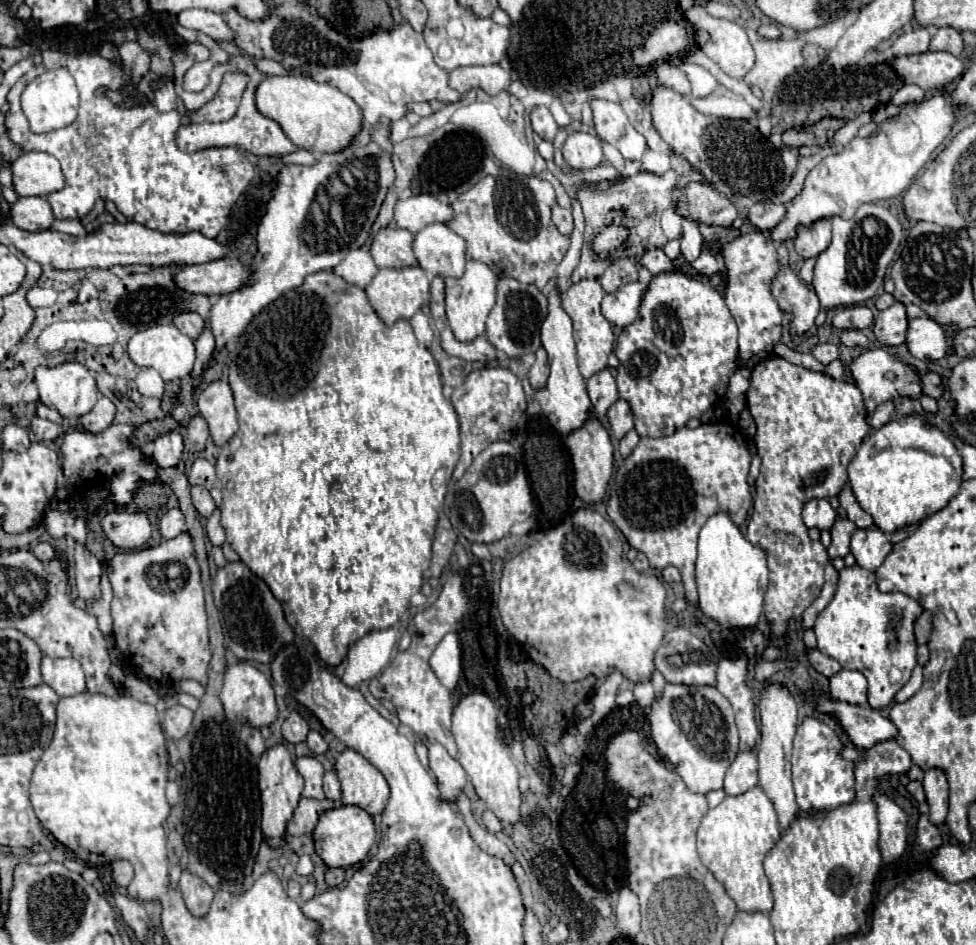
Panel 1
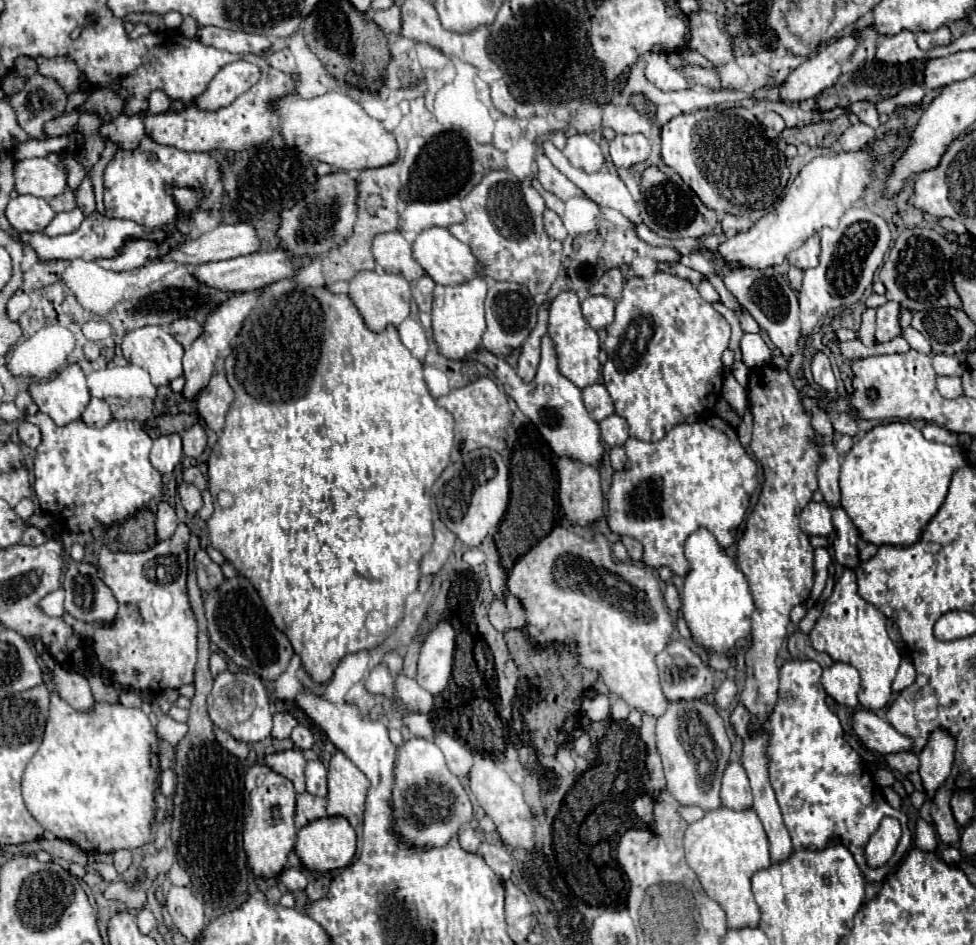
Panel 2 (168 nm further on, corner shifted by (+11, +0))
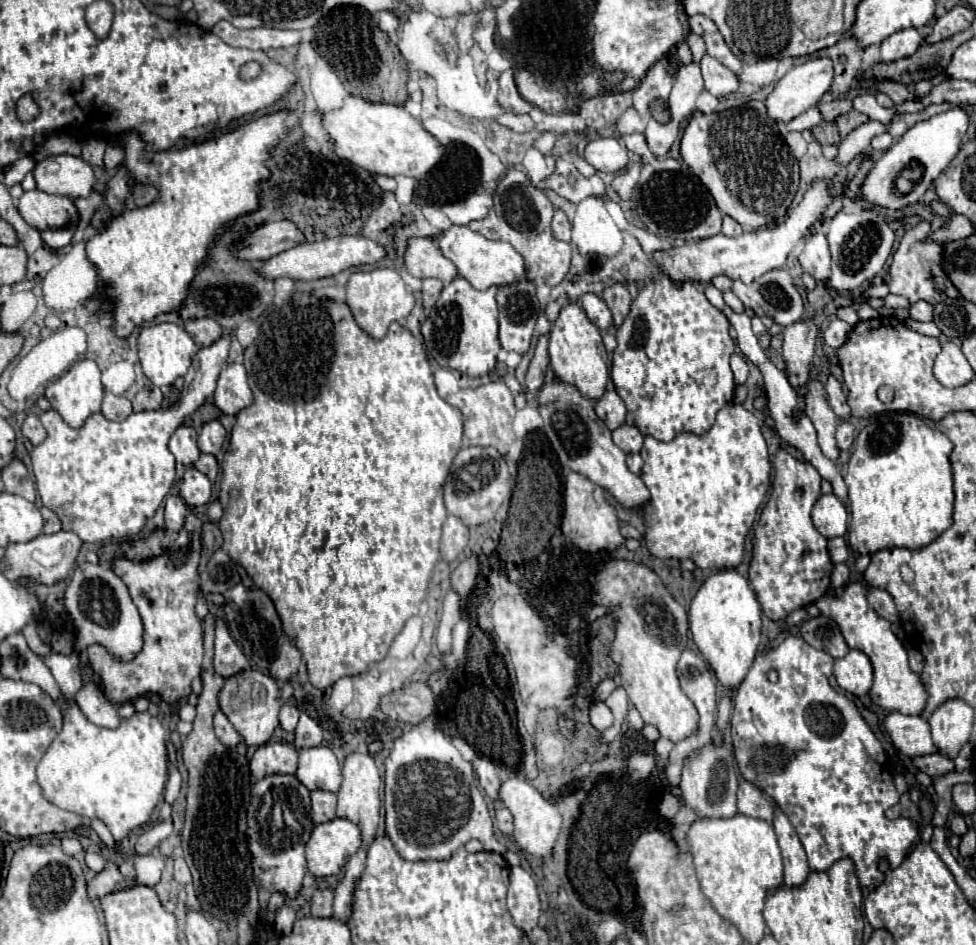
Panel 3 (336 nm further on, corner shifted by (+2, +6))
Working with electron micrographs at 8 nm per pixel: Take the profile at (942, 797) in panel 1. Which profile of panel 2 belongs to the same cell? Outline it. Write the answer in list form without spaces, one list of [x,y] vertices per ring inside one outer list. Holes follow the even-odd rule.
[[[935,730],[923,748],[919,760],[919,774],[923,780],[923,788],[927,794],[927,800],[931,800],[937,792],[937,788],[945,782],[945,778],[951,772],[953,764],[953,750],[955,750],[955,740],[943,732]]]

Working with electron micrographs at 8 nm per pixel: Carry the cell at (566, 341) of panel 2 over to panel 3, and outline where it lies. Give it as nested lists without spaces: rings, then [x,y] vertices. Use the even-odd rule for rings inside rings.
[[[568,304],[562,308],[558,320],[552,324],[552,330],[550,330],[548,354],[550,354],[550,368],[558,380],[576,386],[582,396],[594,402],[602,398],[608,384],[608,374],[610,374],[608,356],[602,344],[600,330],[586,318],[580,304]]]

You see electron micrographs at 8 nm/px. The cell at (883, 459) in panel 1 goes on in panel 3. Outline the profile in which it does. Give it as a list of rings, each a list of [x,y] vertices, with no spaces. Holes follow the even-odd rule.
[[[884,412],[860,430],[844,472],[852,512],[850,546],[858,554],[894,546],[920,550],[952,526],[950,450],[952,442],[942,432],[908,412]]]

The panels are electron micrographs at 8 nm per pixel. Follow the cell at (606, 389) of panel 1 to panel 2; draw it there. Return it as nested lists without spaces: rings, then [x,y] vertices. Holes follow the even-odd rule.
[[[595,382],[595,384],[587,386],[587,388],[583,388],[581,392],[583,392],[585,408],[587,408],[587,412],[591,414],[593,420],[601,422],[609,414],[613,414],[613,402],[609,398],[607,388],[601,382]]]

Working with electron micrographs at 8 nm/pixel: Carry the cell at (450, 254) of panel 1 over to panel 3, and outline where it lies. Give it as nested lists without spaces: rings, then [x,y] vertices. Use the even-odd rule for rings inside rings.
[[[452,226],[444,230],[436,242],[442,254],[456,264],[458,274],[478,290],[488,290],[490,286],[510,286],[526,278],[524,258],[508,242],[488,240],[482,234],[472,232],[468,226]]]

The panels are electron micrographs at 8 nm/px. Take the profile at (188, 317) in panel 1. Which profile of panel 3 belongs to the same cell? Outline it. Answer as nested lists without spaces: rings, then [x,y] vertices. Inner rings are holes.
[[[196,318],[196,320],[188,320],[184,324],[186,332],[192,336],[192,340],[202,348],[202,346],[210,346],[214,344],[220,336],[222,336],[222,326],[218,326],[218,322],[214,322],[212,318]]]

